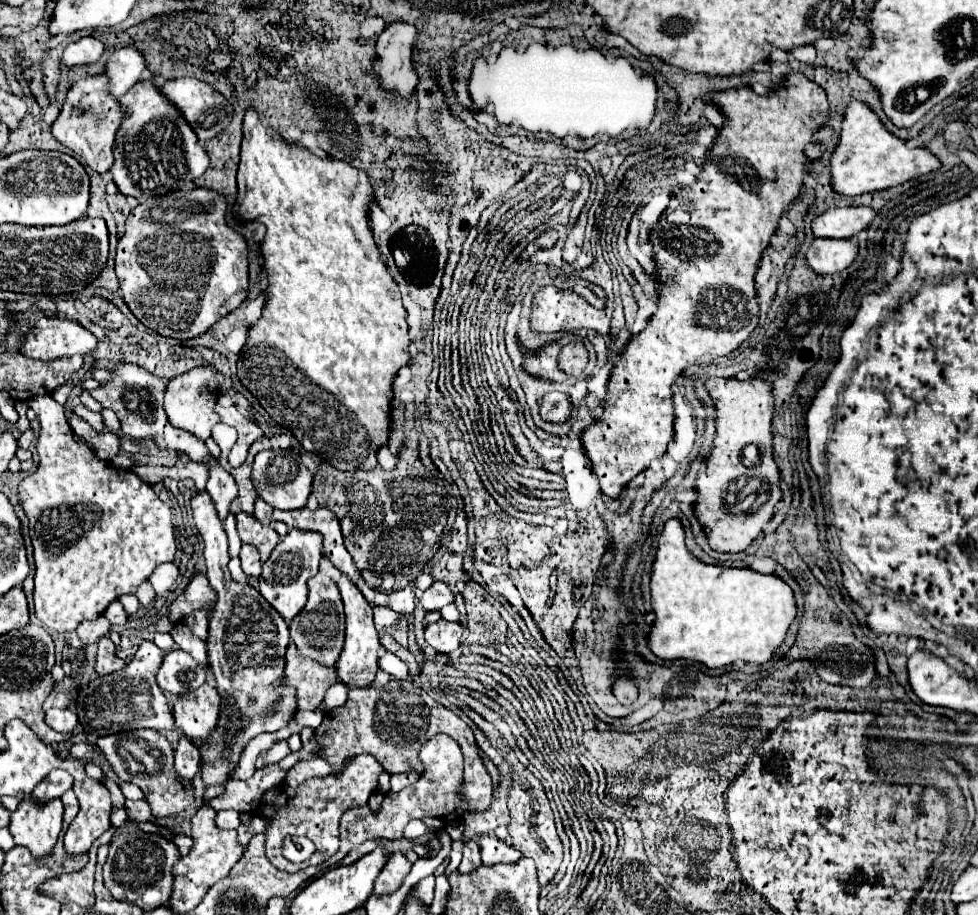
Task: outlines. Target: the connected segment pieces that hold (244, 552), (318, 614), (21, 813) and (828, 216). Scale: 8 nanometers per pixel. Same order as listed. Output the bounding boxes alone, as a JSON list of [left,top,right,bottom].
[[241,544,261,578],[289,572,345,666],[9,800,61,858],[811,206,875,238]]

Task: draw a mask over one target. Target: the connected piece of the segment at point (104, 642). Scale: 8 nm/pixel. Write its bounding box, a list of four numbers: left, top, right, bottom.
[95,636,125,674]

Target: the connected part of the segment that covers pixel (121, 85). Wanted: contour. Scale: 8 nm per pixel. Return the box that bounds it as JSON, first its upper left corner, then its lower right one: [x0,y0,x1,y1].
[105,46,145,96]

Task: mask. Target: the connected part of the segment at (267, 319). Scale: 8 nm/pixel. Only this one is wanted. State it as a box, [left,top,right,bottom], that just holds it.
[236,108,411,470]

